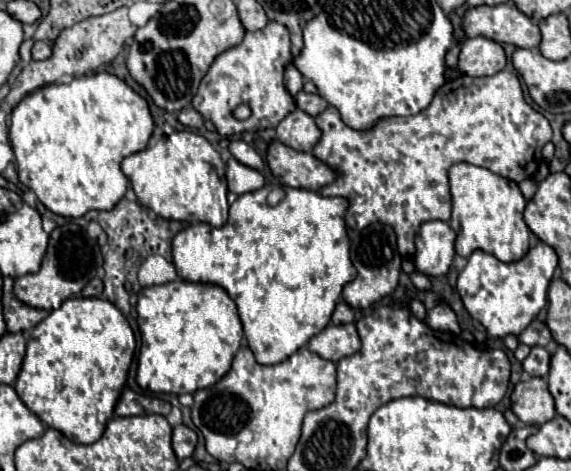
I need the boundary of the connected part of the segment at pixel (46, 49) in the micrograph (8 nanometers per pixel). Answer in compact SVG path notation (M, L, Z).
M35 41L31 55L33 55L33 59L47 59L51 55L51 45L45 41Z

